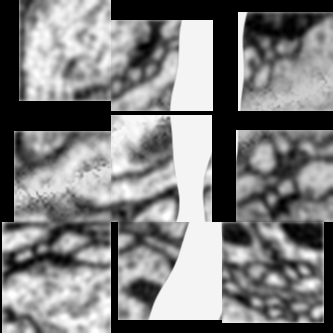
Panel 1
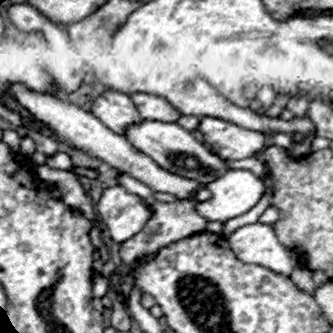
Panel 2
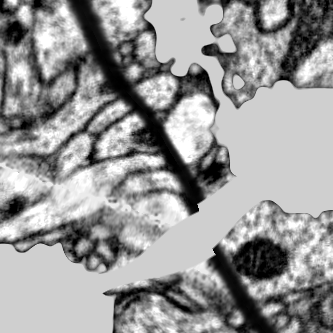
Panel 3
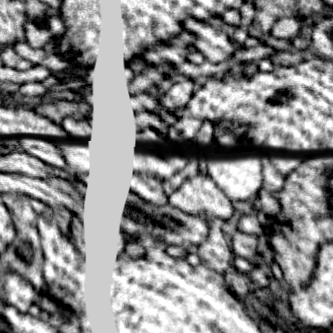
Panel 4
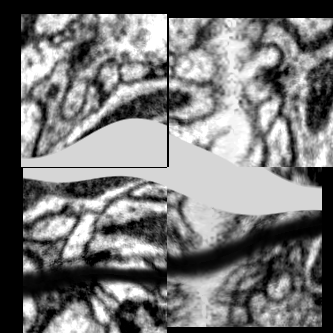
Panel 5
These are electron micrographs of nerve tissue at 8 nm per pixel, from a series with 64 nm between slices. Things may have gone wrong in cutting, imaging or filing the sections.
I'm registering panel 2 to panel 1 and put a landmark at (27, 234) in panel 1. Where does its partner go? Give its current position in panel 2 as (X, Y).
(42, 124)

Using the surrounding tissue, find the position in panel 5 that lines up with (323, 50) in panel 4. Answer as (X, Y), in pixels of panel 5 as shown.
(314, 245)

